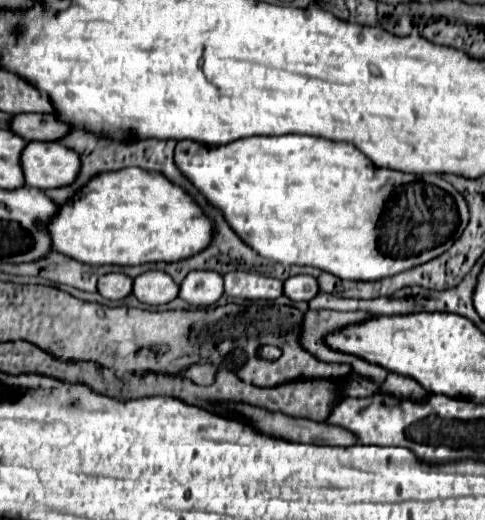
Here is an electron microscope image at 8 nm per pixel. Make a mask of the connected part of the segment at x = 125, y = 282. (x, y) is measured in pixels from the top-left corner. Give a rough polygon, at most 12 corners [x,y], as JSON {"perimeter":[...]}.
{"perimeter":[[125,274],[99,278],[99,294],[109,300],[127,298],[133,280]]}

